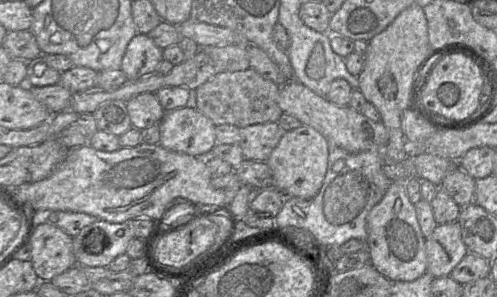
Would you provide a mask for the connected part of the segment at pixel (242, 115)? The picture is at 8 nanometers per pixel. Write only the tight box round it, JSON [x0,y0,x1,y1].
[196,69,283,128]

